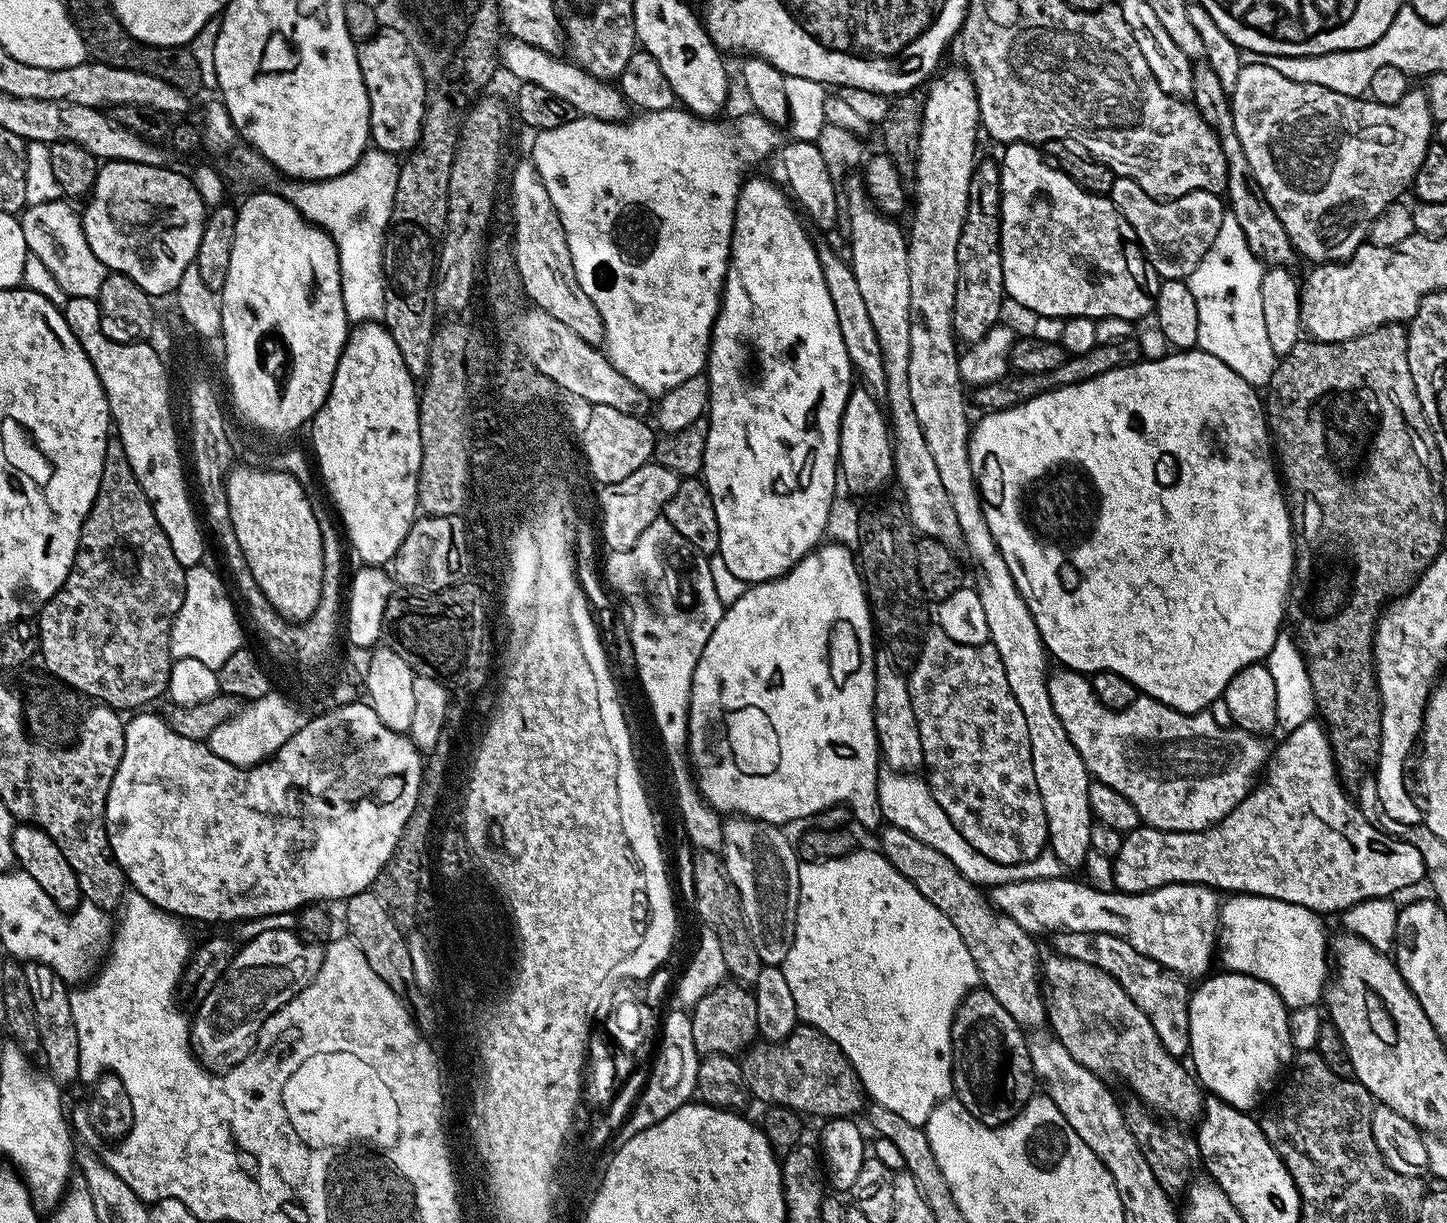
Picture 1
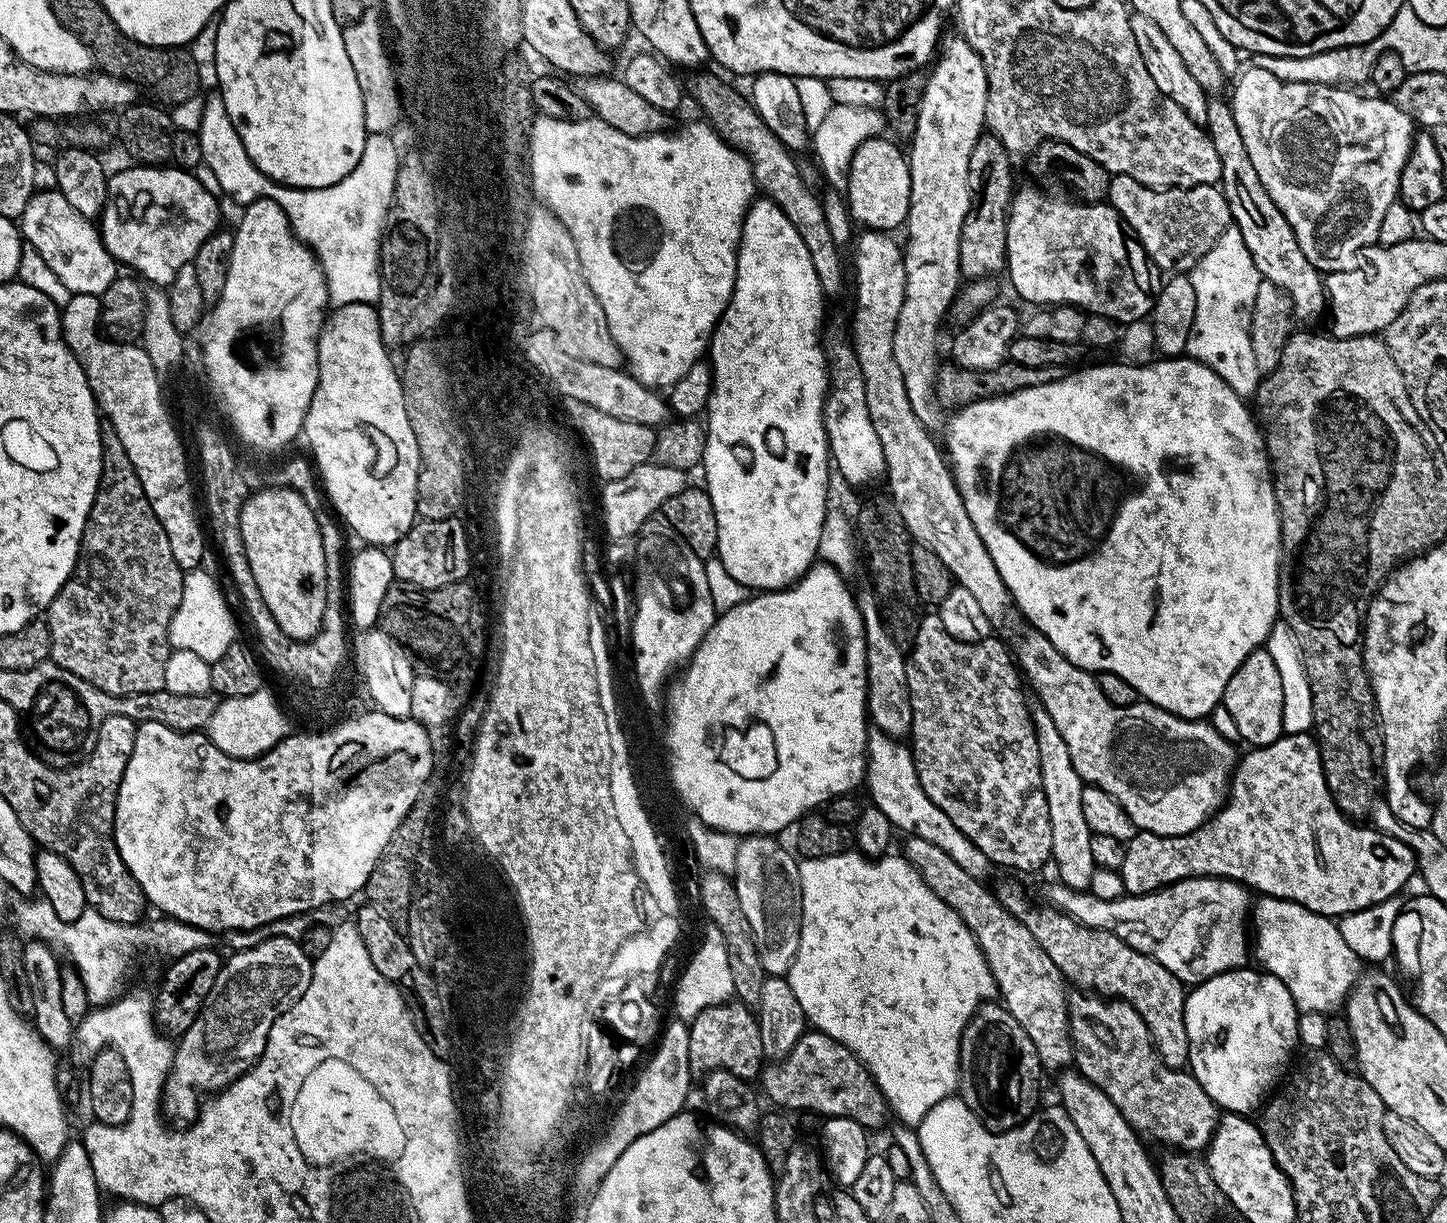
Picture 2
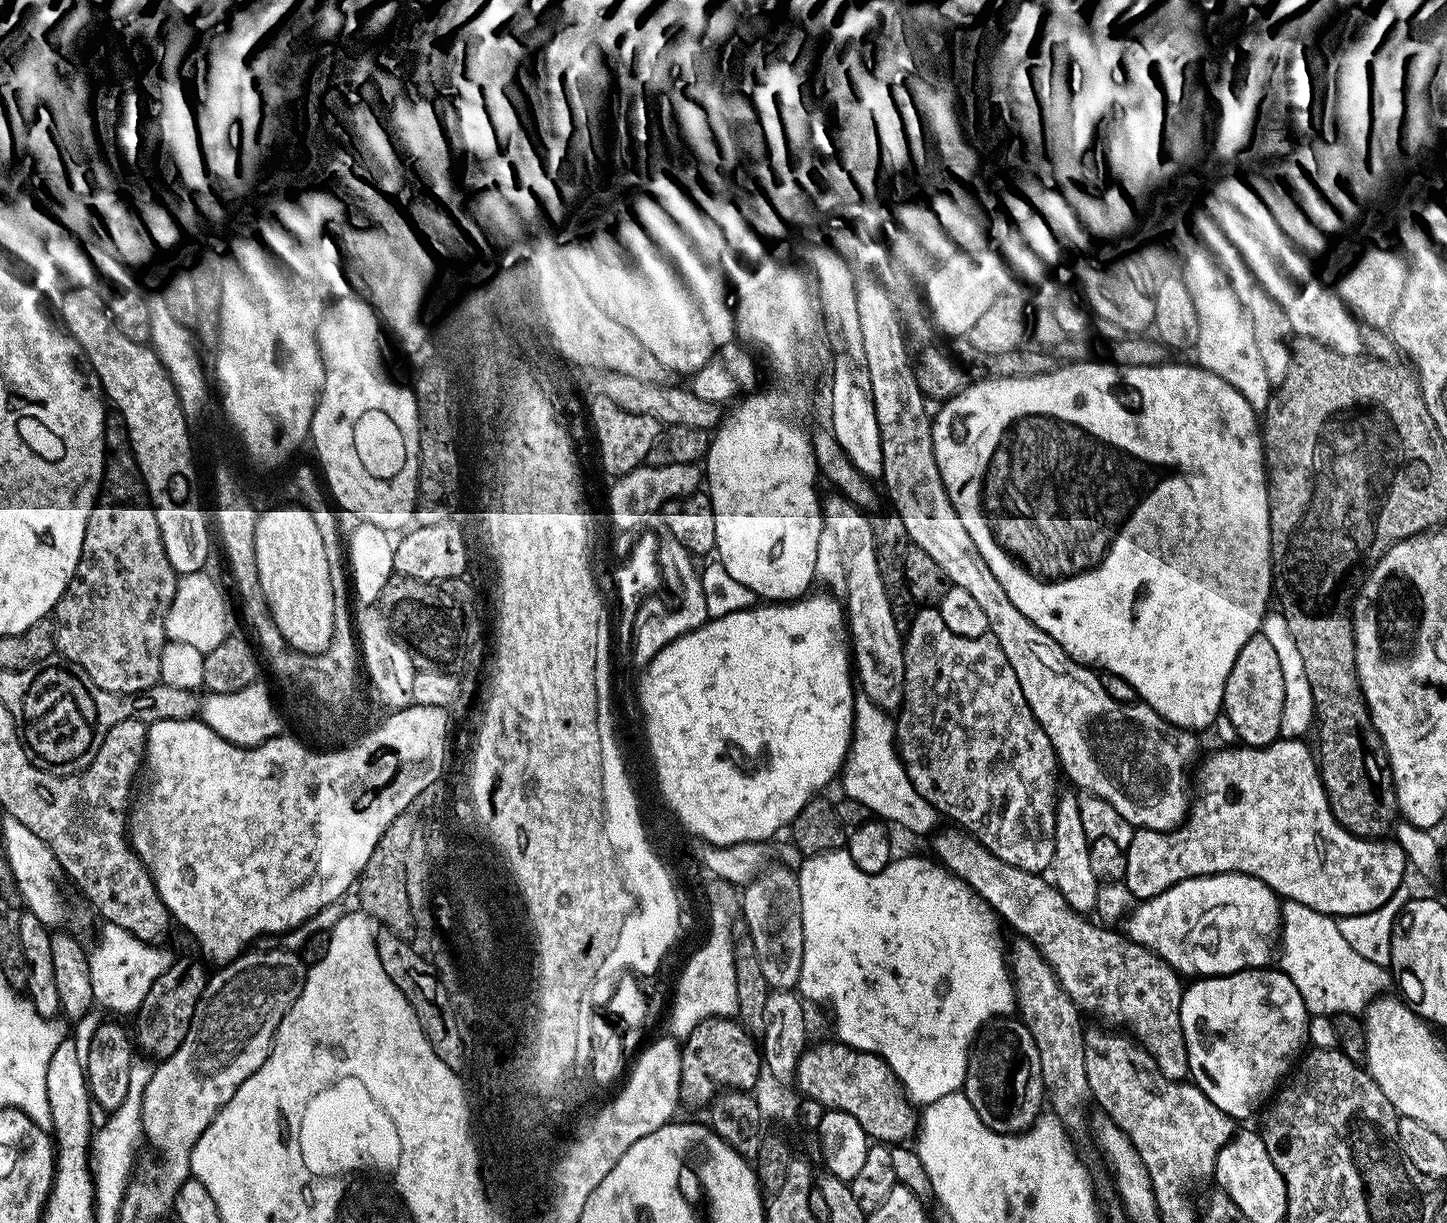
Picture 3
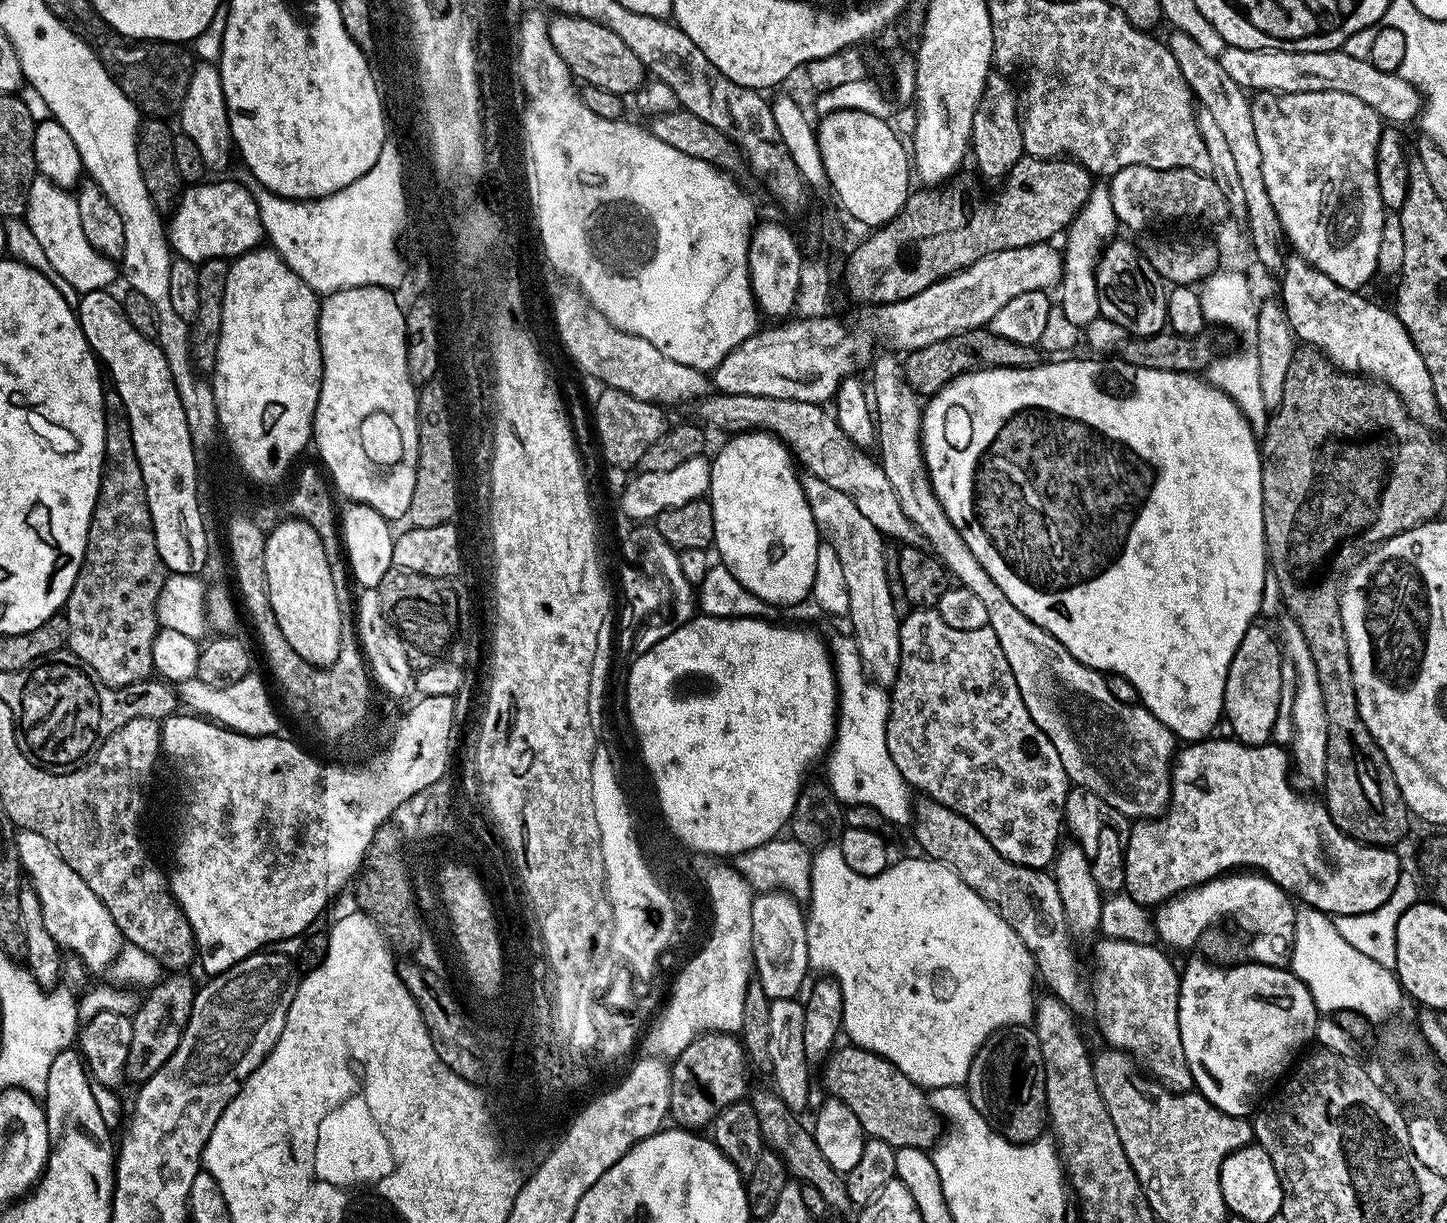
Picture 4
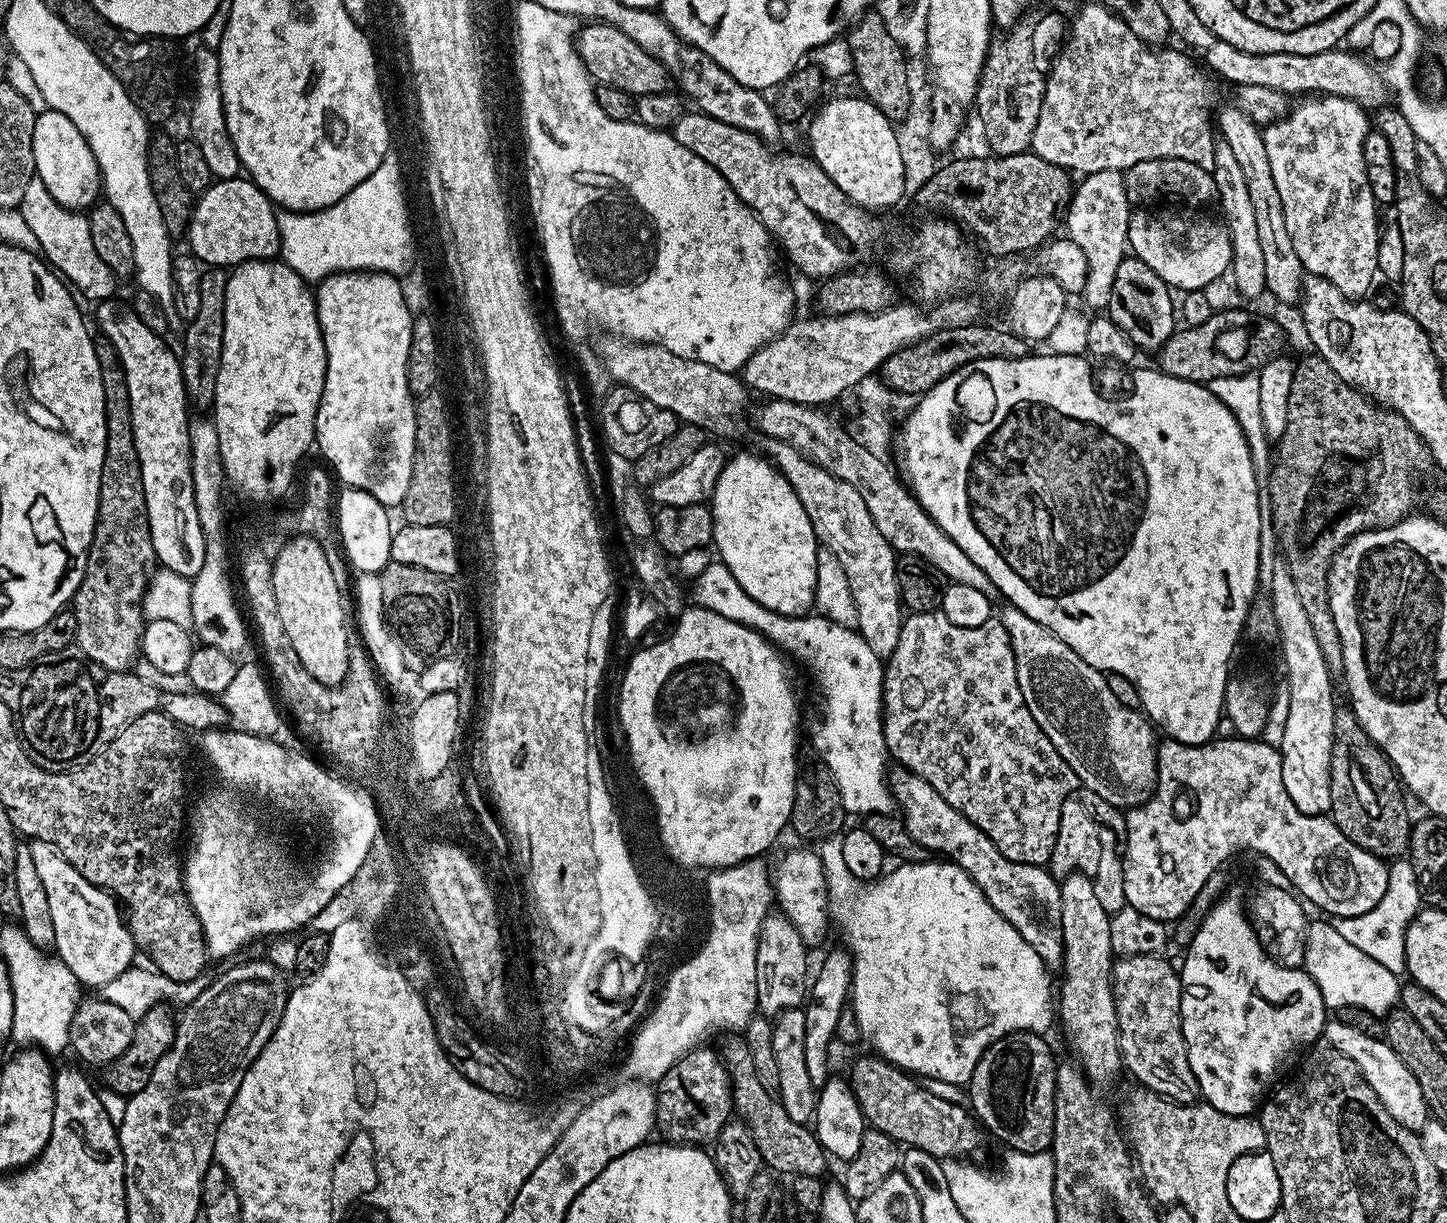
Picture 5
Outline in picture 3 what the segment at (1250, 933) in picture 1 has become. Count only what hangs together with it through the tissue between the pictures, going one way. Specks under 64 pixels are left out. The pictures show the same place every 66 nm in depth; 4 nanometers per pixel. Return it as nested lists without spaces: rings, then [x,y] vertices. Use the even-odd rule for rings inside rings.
[[[1284,900],[1282,904],[1278,968],[1298,986],[1298,994],[1302,994],[1302,1002],[1306,1002],[1312,1016],[1329,1018],[1337,1012],[1363,1013],[1374,997],[1385,991],[1384,983],[1390,980],[1383,967],[1362,958],[1346,942],[1333,917],[1293,900]]]

